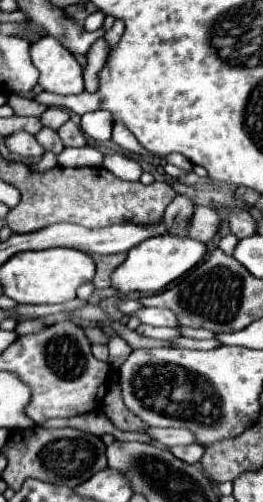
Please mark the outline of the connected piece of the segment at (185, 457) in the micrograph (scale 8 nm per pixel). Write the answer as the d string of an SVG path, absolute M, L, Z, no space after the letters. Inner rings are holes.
M192 443L192 445L186 445L186 447L170 447L170 453L174 453L174 457L178 457L180 461L186 461L186 463L194 465L202 459L204 447L198 445L198 443Z

